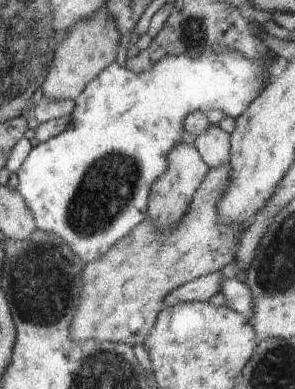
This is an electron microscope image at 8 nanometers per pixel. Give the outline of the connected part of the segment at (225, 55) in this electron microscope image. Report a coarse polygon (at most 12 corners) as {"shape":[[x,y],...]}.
{"shape":[[275,60],[109,64],[16,190],[84,262],[146,218],[186,116],[233,119]]}

